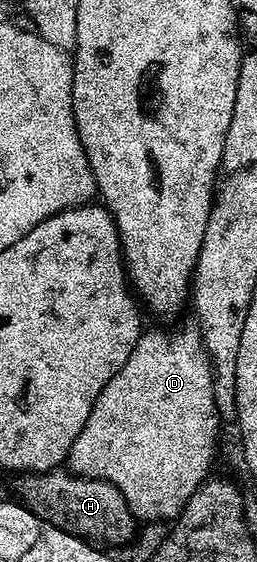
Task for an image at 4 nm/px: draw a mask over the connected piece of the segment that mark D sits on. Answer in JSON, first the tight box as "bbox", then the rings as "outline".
{"bbox":[69,324,214,524],"outline":[[[194,324],[179,330],[147,329],[124,360],[124,368],[100,392],[88,424],[72,444],[69,469],[75,475],[97,478],[117,488],[135,519],[147,518],[144,520],[150,524],[161,523],[164,518],[177,519],[210,472],[214,418],[214,368],[206,355],[201,329]]]}

